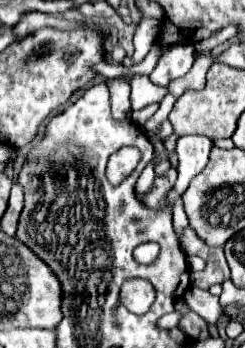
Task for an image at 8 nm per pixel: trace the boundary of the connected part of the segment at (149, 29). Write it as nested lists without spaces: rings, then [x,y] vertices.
[[[145,18],[137,24],[137,30],[135,30],[135,38],[133,38],[133,46],[135,46],[135,54],[133,58],[125,57],[123,59],[123,66],[130,66],[133,64],[139,64],[147,52],[151,50],[151,46],[155,44],[157,40],[157,32],[161,28],[161,18]]]

